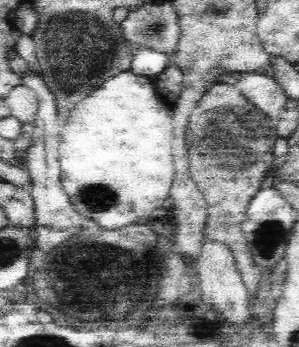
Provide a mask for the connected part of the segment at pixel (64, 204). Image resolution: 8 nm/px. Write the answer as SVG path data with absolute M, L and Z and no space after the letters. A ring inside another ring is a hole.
M31 70L27 74L23 74L21 78L23 78L23 86L29 86L39 100L39 112L35 118L35 130L31 134L33 140L27 150L27 168L25 170L31 176L29 188L31 188L31 196L35 200L35 212L37 212L35 230L33 230L33 234L37 234L35 246L39 246L39 250L43 254L49 254L57 246L65 244L69 238L75 238L77 234L81 234L85 218L83 218L83 214L79 214L79 210L75 210L75 204L71 202L71 196L63 188L63 180L61 180L61 162L59 162L59 126L61 126L61 122L59 122L57 100L51 94L49 86L43 82L43 78L33 74Z

